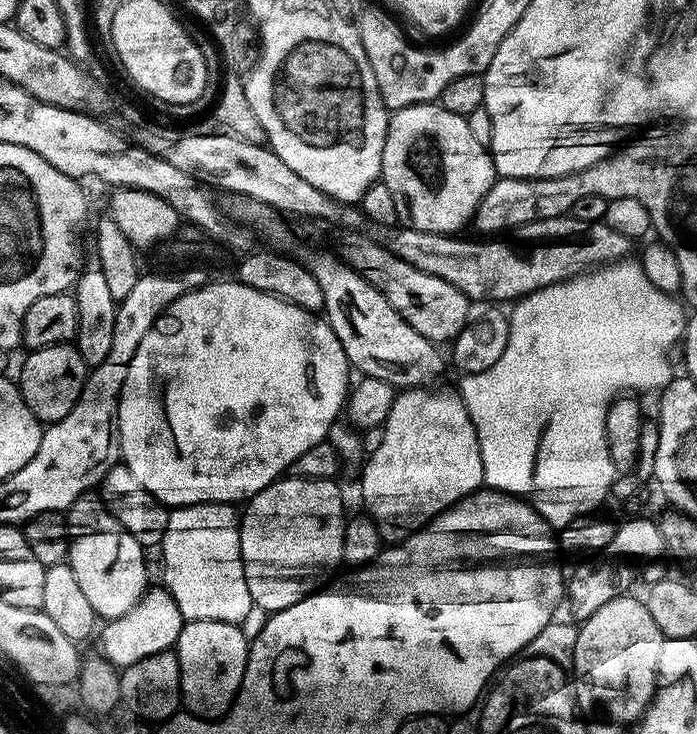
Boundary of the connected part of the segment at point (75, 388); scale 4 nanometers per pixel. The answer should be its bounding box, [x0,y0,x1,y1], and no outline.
[18,343,86,425]

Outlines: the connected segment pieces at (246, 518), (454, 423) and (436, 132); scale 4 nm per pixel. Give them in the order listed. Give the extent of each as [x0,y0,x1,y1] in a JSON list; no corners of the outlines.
[[239,474,346,614],[360,386,484,526],[380,102,498,233]]

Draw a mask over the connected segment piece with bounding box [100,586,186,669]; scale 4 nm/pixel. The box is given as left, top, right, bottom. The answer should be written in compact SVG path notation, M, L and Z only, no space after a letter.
M163 586L149 587L124 614L103 625L104 633L100 636L101 642L104 643L102 654L113 666L126 669L150 653L163 651L175 645L185 623L178 610L178 602L174 602L168 589Z

